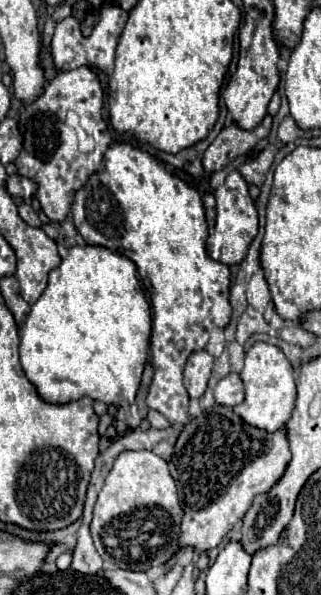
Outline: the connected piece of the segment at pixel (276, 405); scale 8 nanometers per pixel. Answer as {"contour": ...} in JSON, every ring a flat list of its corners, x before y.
{"contour":[[255,342,245,354,245,366,239,376,245,384,245,400,233,410,255,428,267,432,279,430,285,420,289,420,295,404,295,370,287,356,281,352,281,348,273,344]]}

